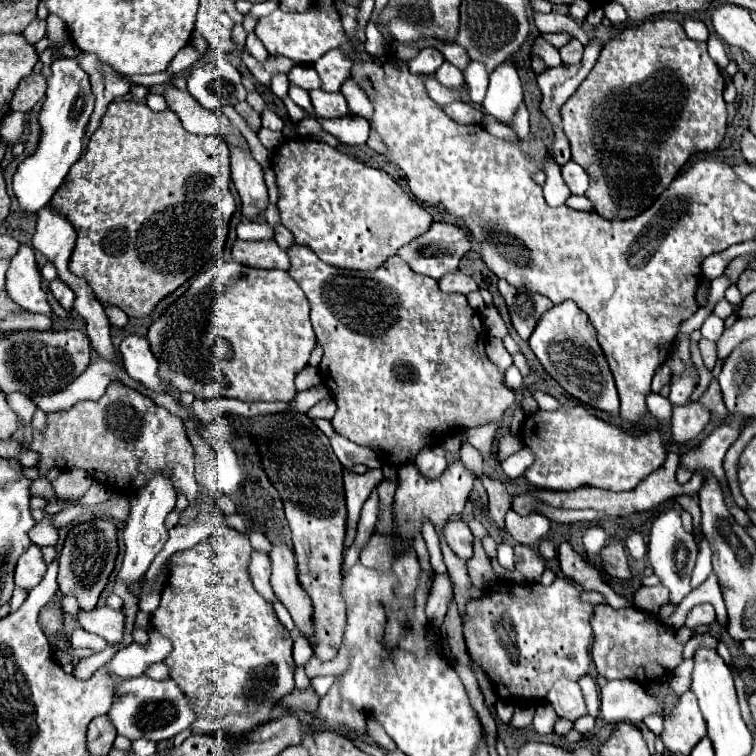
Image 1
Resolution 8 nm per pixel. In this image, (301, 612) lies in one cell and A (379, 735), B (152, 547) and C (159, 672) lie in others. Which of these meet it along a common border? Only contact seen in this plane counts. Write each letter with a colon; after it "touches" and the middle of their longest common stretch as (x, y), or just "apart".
A: apart
B: apart
C: apart

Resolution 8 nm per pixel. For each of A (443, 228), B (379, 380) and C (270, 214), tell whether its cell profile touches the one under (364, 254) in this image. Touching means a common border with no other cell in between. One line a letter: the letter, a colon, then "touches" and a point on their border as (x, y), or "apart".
A: touches (413, 238)
B: touches (340, 267)
C: touches (279, 213)

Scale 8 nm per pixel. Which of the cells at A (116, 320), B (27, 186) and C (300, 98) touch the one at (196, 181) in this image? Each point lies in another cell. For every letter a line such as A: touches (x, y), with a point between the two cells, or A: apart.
A: touches (117, 307)
B: touches (65, 177)
C: apart

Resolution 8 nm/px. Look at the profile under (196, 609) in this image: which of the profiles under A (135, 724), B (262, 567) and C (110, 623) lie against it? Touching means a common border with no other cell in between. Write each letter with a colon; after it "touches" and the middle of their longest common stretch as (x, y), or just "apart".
A: touches (184, 698)
B: touches (251, 580)
C: apart

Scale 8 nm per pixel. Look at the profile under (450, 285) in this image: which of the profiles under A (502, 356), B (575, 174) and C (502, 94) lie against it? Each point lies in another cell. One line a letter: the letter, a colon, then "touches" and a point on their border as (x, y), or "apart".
A: apart
B: apart
C: apart

